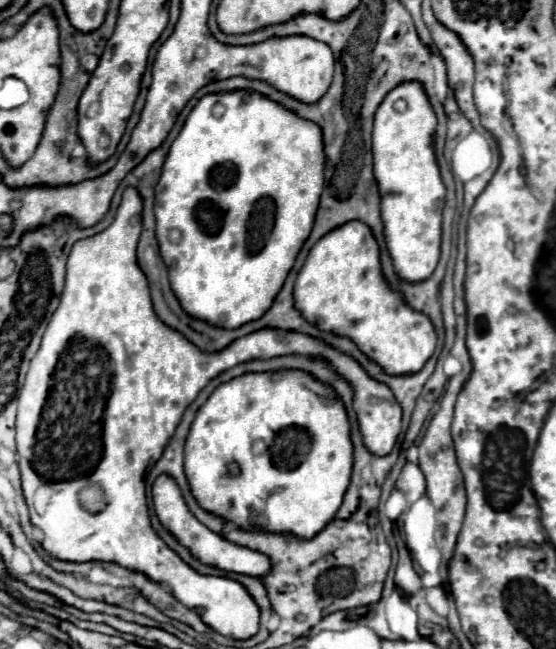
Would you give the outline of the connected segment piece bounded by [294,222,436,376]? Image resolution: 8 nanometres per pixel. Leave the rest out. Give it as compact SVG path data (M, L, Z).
M362 222L338 226L338 230L332 230L312 246L294 282L294 306L308 324L350 338L386 374L410 376L422 370L434 354L434 326L430 326L430 318L410 310L410 306L386 286L378 266L380 252L370 230L366 230Z

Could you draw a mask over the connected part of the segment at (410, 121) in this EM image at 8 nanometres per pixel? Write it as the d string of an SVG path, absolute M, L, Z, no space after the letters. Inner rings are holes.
M404 82L402 86L396 86L376 110L374 132L372 132L372 154L374 154L374 178L378 182L378 192L380 192L380 216L384 224L384 240L396 276L412 284L430 278L440 258L442 200L446 188L442 184L440 170L436 164L434 130L436 130L436 114L426 94L422 94L422 86L418 86L418 82ZM400 100L406 102L406 108L402 112L394 108L394 104Z

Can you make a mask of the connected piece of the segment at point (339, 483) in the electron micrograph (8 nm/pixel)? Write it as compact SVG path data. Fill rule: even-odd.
M284 370L278 374L238 376L218 386L198 410L184 444L184 472L202 510L234 522L242 530L294 534L296 538L310 540L332 522L350 484L352 442L346 410L334 390L314 382L310 374ZM256 442L264 442L266 452L254 454ZM228 460L240 464L240 476L228 476Z

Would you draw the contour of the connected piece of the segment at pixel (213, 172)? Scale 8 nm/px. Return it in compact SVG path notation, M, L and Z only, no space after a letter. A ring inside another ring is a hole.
M238 90L234 94L206 94L200 98L200 102L192 108L192 112L186 118L184 128L180 130L178 138L172 142L170 152L166 156L160 180L156 184L156 198L154 198L154 214L156 214L156 240L160 246L160 256L168 268L168 278L172 292L176 294L180 306L184 312L196 320L202 320L216 328L234 330L240 328L246 322L258 320L266 314L266 310L272 306L274 296L280 292L290 268L294 266L296 254L300 252L302 244L306 242L312 224L314 214L318 210L318 198L322 194L322 134L318 134L318 126L310 126L310 122L302 122L302 118L294 118L294 112L284 110L282 106L274 106L268 98L260 94L250 94L248 90ZM172 230L180 232L180 240L172 240Z

